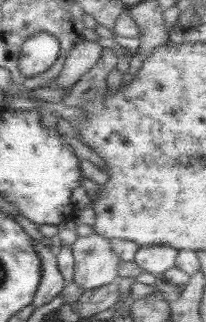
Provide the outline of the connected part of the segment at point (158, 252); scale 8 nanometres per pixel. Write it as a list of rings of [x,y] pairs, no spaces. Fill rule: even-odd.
[[[149,245],[140,247],[134,255],[134,262],[145,273],[161,275],[168,269],[175,268],[178,249],[166,245]]]

